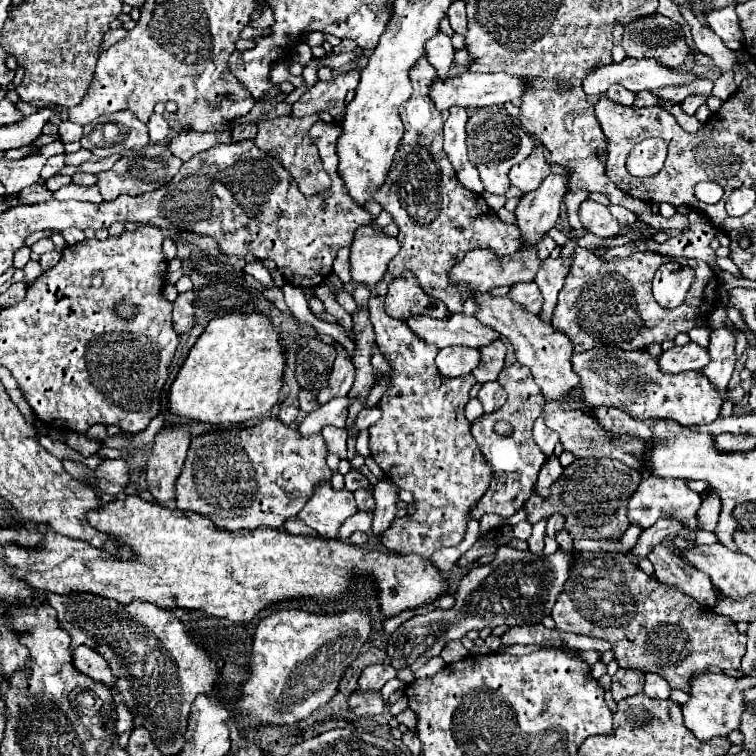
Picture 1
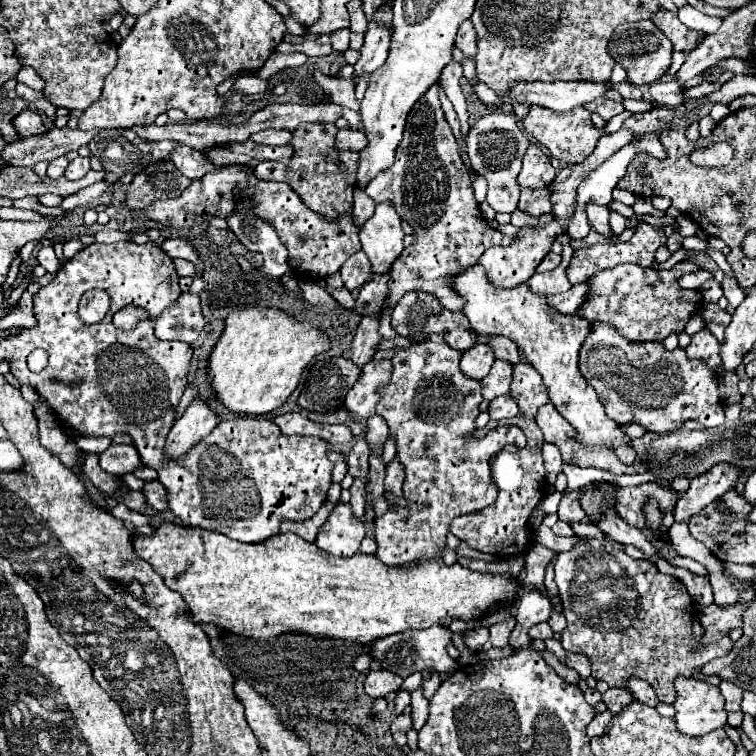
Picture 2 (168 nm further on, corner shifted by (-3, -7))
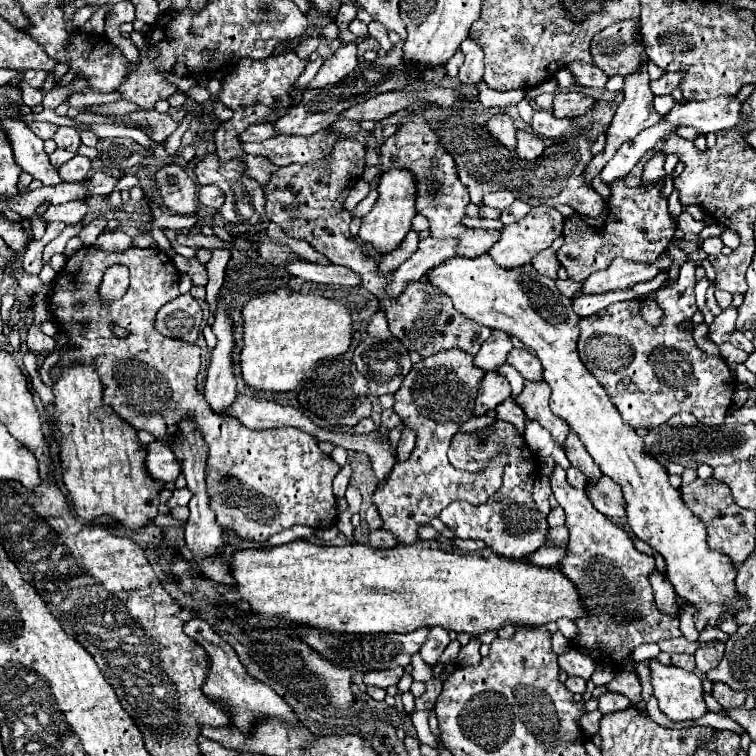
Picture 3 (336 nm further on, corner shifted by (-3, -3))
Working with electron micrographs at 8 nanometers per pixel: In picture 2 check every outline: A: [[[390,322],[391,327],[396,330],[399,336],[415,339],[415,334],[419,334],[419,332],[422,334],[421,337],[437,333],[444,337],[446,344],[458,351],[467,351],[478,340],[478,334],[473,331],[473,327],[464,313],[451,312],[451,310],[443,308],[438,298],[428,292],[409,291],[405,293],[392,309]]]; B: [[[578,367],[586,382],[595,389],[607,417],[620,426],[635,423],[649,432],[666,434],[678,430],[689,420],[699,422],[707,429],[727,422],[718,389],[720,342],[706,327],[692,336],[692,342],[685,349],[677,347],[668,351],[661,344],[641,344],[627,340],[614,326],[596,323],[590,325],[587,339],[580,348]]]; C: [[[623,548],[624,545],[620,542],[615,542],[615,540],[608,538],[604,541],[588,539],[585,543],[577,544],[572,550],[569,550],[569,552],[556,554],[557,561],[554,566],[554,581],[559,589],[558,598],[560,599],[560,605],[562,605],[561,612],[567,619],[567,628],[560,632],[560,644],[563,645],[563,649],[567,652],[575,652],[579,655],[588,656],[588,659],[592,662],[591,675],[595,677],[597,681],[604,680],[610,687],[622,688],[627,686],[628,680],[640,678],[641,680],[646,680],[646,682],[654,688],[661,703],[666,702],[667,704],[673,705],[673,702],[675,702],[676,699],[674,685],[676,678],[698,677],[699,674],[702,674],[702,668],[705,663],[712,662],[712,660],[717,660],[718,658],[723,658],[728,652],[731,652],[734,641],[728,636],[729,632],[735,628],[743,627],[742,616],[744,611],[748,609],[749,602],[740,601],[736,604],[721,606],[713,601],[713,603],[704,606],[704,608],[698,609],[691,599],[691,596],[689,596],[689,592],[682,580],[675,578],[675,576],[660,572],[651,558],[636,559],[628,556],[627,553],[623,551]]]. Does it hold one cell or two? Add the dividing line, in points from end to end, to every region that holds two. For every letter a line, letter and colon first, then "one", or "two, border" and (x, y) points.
A: one
B: two, border (685, 349), (685, 354), (688, 357), (700, 359), (709, 368), (718, 373)
C: two, border (698, 609), (698, 619), (703, 629), (700, 640), (704, 644), (727, 635)

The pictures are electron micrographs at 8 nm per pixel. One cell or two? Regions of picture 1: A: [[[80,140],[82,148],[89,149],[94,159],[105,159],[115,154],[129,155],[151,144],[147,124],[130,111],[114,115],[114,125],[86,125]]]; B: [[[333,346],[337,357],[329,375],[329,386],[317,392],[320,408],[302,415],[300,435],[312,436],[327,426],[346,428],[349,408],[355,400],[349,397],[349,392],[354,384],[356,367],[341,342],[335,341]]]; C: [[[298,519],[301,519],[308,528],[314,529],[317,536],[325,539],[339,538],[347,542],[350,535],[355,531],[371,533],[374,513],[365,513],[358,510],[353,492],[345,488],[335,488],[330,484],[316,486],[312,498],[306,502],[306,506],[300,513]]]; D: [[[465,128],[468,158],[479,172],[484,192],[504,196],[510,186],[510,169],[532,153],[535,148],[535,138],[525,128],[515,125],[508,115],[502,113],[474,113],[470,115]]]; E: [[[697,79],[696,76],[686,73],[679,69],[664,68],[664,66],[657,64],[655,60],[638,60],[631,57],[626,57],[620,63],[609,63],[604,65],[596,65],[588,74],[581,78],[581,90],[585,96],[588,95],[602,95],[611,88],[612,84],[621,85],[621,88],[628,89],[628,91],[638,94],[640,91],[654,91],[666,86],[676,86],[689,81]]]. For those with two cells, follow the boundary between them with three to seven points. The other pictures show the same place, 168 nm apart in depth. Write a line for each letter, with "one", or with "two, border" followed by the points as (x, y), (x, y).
A: one
B: two, border (348, 394), (332, 397), (321, 405)
C: two, border (358, 512), (352, 514), (339, 527), (339, 537)
D: one
E: one

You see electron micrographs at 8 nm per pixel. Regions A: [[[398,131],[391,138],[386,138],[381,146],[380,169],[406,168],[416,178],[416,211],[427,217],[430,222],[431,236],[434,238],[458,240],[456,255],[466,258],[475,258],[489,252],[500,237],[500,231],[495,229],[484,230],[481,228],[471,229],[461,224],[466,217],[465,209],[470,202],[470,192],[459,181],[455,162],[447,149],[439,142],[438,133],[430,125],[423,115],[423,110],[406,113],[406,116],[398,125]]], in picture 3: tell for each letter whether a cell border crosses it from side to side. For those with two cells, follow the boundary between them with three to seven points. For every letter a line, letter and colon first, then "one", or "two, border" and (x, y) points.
A: one

